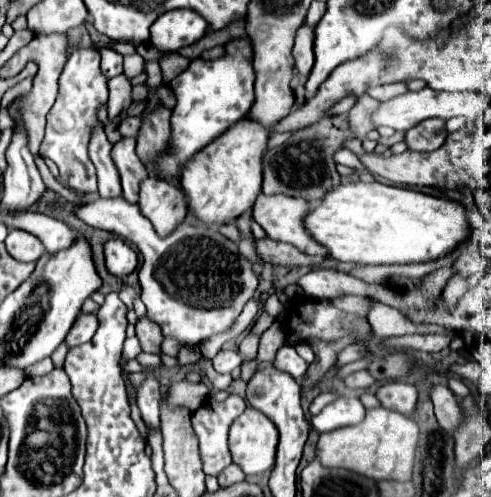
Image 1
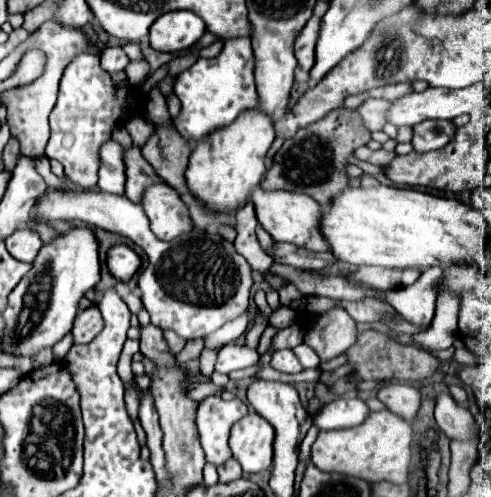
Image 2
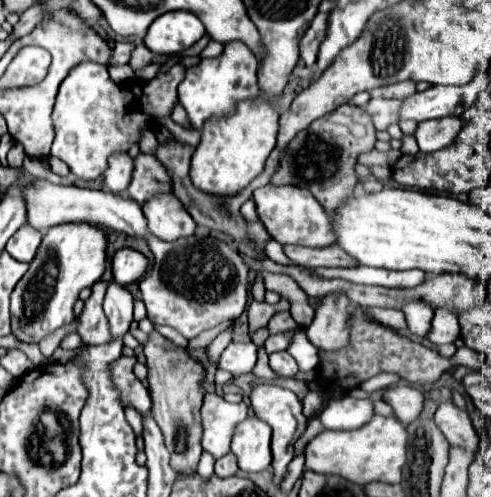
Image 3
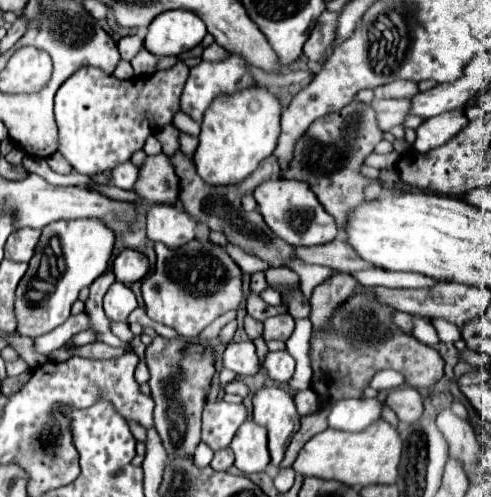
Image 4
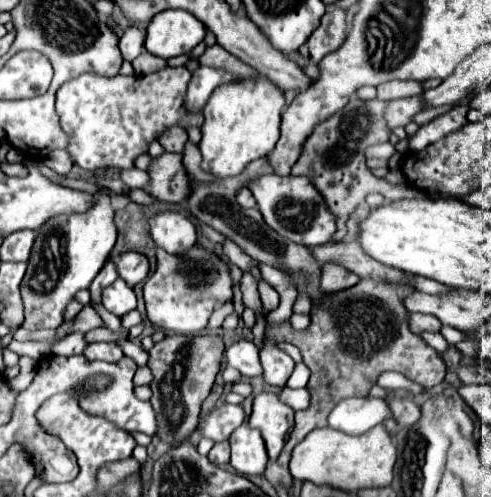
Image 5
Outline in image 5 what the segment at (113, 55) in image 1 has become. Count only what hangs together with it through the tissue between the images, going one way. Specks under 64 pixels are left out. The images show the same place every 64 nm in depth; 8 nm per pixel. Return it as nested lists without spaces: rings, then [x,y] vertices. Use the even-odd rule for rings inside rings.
[[[128,28],[120,38],[120,52],[124,60],[132,62],[144,48],[144,32],[140,28]]]

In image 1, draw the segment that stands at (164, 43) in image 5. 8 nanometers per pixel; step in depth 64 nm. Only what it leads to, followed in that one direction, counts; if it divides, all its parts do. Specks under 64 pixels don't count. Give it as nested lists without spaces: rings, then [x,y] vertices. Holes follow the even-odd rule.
[[[172,10],[172,12],[166,12],[164,16],[160,16],[152,28],[150,28],[150,42],[156,50],[162,50],[162,52],[176,52],[180,50],[182,46],[190,46],[194,42],[198,42],[204,34],[206,34],[206,28],[208,28],[208,22],[198,14],[198,12],[192,12],[192,10]]]

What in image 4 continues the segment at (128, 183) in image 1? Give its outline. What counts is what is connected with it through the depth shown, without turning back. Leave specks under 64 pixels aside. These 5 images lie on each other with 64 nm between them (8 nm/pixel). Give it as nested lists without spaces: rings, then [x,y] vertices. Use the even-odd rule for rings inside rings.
[[[148,156],[142,166],[138,180],[132,188],[138,194],[140,202],[176,202],[178,200],[178,176],[168,160],[168,156]]]

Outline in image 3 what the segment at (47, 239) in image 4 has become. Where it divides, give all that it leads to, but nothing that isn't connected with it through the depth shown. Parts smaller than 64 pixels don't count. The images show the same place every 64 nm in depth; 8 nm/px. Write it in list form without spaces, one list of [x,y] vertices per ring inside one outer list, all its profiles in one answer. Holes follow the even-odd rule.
[[[84,222],[52,226],[44,234],[28,272],[20,278],[10,296],[10,320],[16,340],[24,344],[38,344],[58,328],[70,324],[76,318],[74,304],[80,290],[94,286],[100,280],[104,274],[104,264],[106,236],[100,228]]]

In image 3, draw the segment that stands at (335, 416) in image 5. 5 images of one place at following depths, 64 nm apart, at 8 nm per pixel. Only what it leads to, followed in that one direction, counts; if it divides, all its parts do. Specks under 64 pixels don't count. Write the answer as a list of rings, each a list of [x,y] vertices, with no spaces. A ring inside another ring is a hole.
[[[342,396],[330,400],[324,410],[318,414],[318,420],[328,430],[356,430],[372,418],[372,402],[356,400],[352,396]]]

